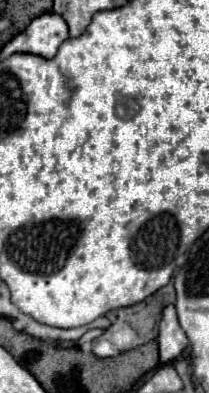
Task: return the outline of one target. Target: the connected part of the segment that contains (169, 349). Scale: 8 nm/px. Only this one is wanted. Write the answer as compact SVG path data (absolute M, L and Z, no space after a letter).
M168 304L162 312L158 344L160 344L160 362L164 362L164 364L176 360L188 344L188 338L178 322L178 314L176 314L174 304Z

